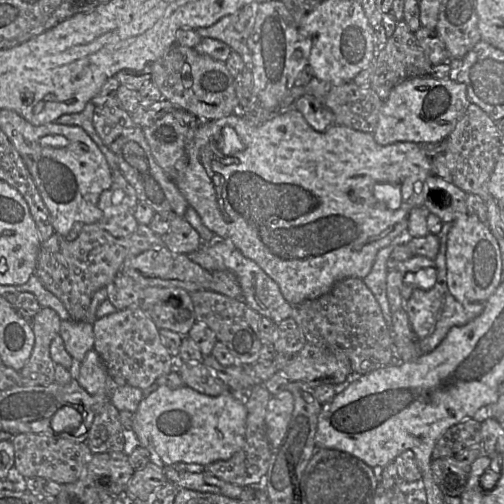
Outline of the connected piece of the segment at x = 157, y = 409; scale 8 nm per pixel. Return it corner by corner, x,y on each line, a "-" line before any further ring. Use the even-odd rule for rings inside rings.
163,385
142,399
135,413
132,431
136,434
138,444
157,455
167,466
176,463
197,463
206,466
220,460
228,460
241,449
246,434
248,413
245,400
240,397
245,398
245,393
228,391
212,397
186,385
176,389

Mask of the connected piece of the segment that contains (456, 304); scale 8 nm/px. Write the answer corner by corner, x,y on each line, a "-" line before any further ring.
444,224
442,231
436,236
439,239
439,252
434,260
436,268
437,281
429,290
423,290
418,286
413,286
412,294
403,304
403,310
407,313
411,327
417,337
426,337
426,340
420,342
420,348
424,353
434,350
446,337
452,327
462,326
479,316
483,309
483,302
459,302
449,291
447,286
447,270
445,263
446,236
448,226

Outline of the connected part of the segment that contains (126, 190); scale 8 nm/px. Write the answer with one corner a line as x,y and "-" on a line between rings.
112,170
112,186
102,192
98,206
102,211
101,226
116,238
123,238
137,230
135,211
139,199
135,189
122,172

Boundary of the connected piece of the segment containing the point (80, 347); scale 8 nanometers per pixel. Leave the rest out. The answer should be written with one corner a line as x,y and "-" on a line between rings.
64,320
60,325
59,336
63,339
68,353
79,363
94,348
95,335
90,323

